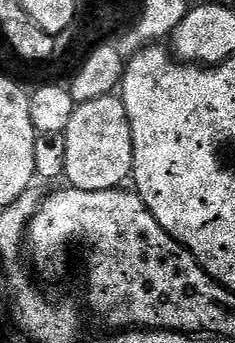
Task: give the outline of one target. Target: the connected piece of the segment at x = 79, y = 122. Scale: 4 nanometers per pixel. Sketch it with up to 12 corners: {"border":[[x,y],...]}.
{"border":[[119,94],[77,103],[64,179],[123,188],[134,145]]}

